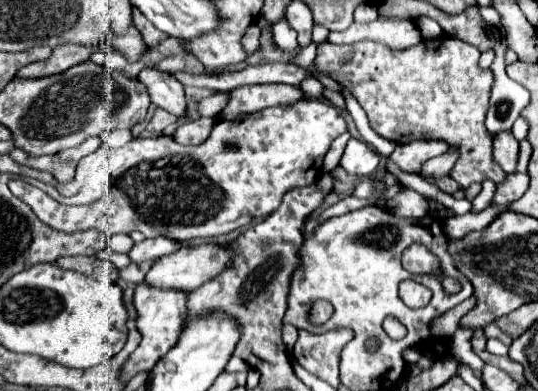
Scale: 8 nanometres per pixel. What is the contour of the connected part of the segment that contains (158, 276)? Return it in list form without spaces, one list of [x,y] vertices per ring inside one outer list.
[[[207,243],[207,245],[197,245],[197,247],[183,247],[171,255],[165,255],[163,259],[157,259],[149,273],[145,275],[143,283],[147,283],[149,287],[157,287],[157,289],[171,289],[171,291],[191,291],[195,287],[199,287],[203,281],[213,279],[219,271],[223,271],[225,263],[231,261],[231,251],[225,245],[215,245],[215,243]]]

